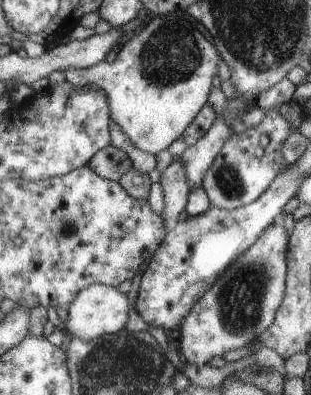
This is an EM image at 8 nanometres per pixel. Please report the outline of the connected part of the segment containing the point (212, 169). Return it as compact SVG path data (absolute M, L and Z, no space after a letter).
M280 106L263 111L262 119L241 133L232 134L218 150L201 179L209 205L223 210L233 210L253 202L269 187L280 169L280 143L288 137L290 125L280 114Z

